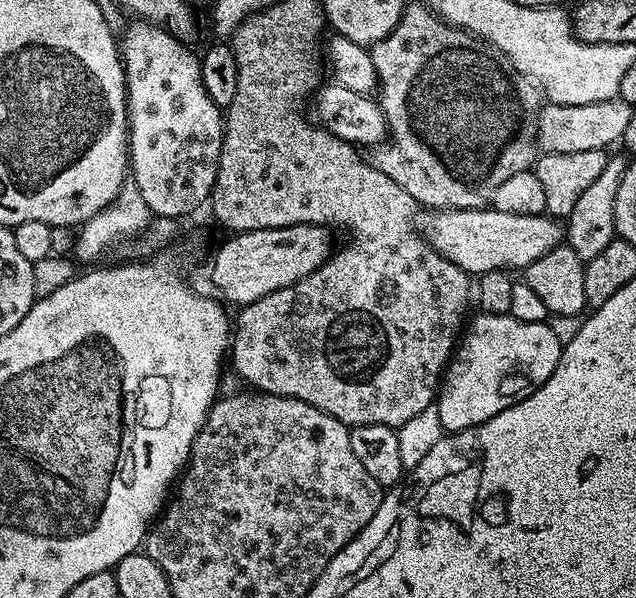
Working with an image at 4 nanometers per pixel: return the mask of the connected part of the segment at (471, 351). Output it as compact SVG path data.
M478 312L478 315L469 319L460 341L444 371L440 382L440 389L436 395L436 405L440 412L440 424L443 431L467 430L473 426L484 424L492 420L504 408L512 408L520 400L532 396L536 388L540 388L552 376L556 364L562 355L564 343L556 340L552 328L546 322L524 324L524 320L516 320L509 314L487 314Z

